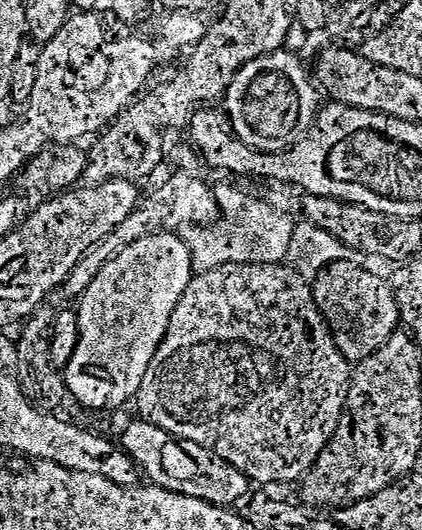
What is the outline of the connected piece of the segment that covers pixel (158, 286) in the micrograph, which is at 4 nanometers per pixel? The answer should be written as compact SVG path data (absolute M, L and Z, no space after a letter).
M172 232L140 238L140 242L132 242L132 246L107 262L100 274L96 274L92 286L88 286L76 308L80 342L64 373L67 393L73 399L75 396L86 408L118 408L129 400L131 403L137 397L140 382L144 382L144 374L148 374L148 366L168 330L172 310L176 310L191 279L190 250L185 239Z

